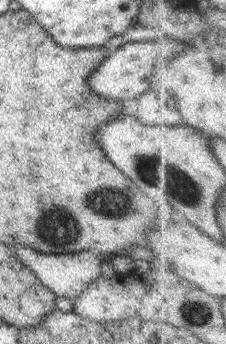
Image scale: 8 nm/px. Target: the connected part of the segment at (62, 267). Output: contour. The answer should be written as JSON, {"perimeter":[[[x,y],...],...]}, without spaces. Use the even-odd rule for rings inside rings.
{"perimeter":[[[16,247],[16,255],[18,259],[24,263],[28,269],[42,282],[44,287],[53,291],[57,297],[66,297],[71,301],[75,297],[80,297],[85,290],[96,278],[104,275],[103,264],[95,253],[90,251],[44,255],[26,247]]]}

